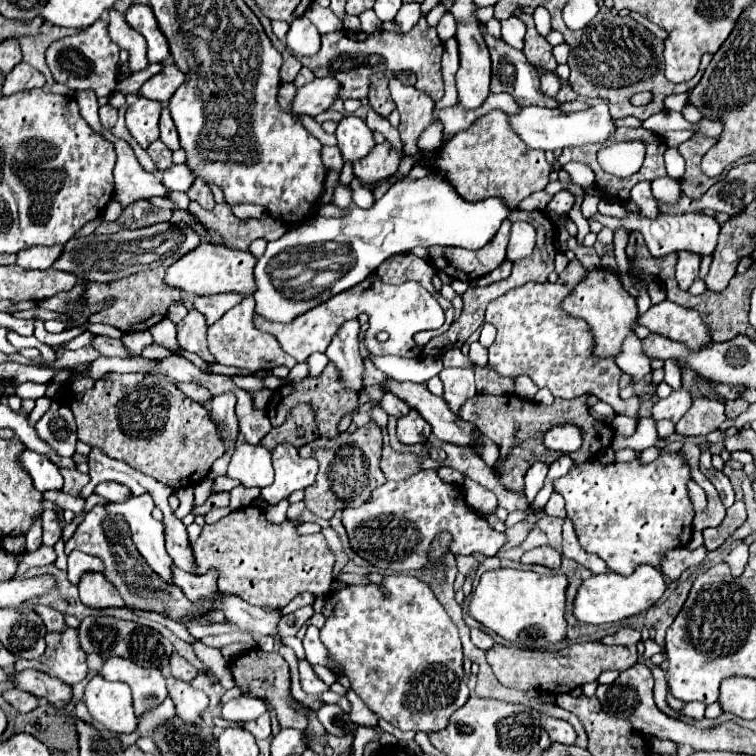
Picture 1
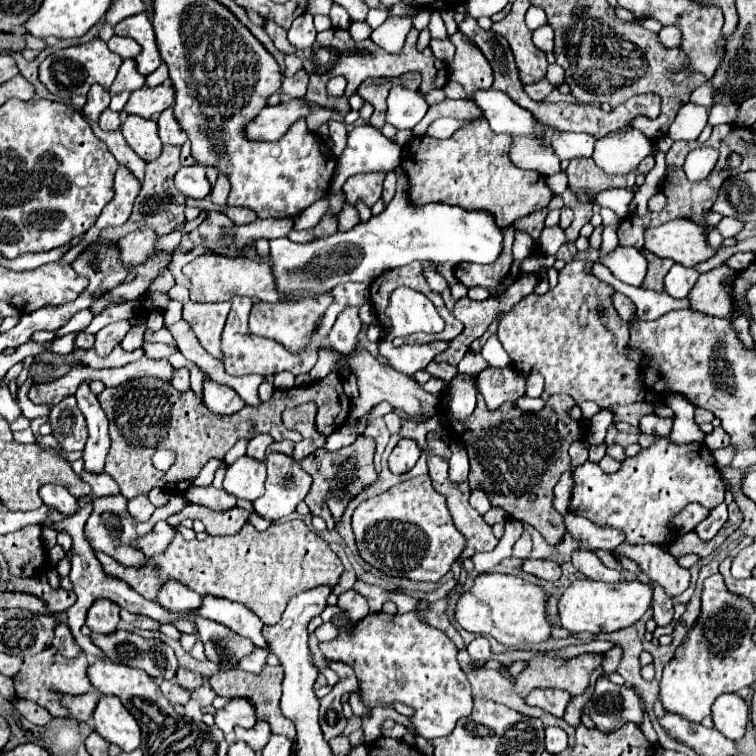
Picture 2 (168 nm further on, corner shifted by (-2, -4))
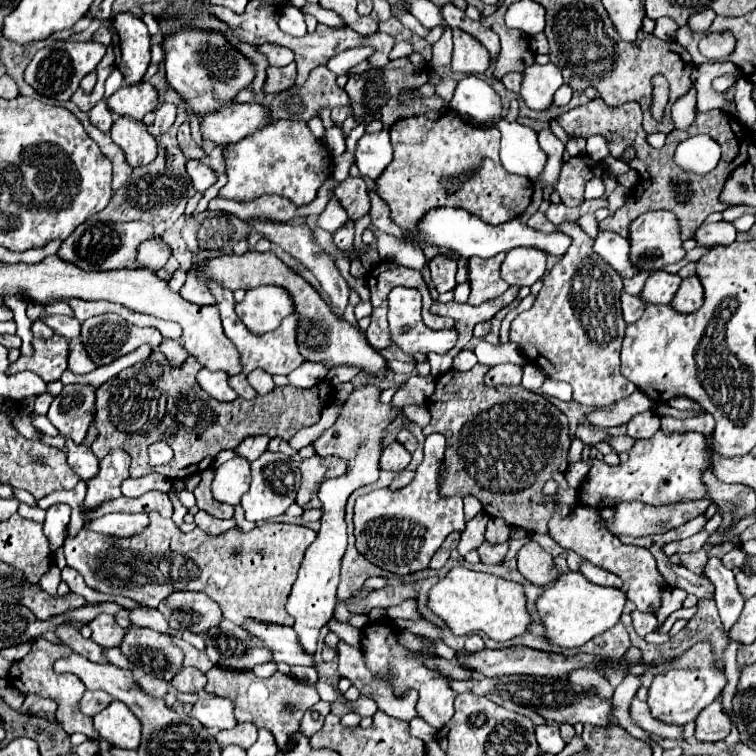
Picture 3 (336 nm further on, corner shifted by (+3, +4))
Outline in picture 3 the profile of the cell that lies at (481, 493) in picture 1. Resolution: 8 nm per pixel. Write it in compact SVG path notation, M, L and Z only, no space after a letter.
M466 496L464 498L464 512L466 512L466 520L472 520L476 514L482 512L482 504L476 498Z

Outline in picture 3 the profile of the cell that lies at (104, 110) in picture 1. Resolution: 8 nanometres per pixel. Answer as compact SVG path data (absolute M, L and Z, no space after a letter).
M100 100L100 102L88 112L88 116L90 116L90 122L92 122L98 130L102 130L102 132L108 132L110 126L112 126L112 122L114 122L114 116L112 116L112 112L108 112L104 100Z

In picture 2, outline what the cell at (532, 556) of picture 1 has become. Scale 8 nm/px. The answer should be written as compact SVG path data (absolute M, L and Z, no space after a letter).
M527 558L523 562L523 570L527 574L535 574L539 578L545 578L545 580L559 580L561 576L561 566L557 562L551 562L551 560L531 560Z

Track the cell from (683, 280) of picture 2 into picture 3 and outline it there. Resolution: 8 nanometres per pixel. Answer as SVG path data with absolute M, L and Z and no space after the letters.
M652 272L646 280L644 290L640 292L640 298L646 304L670 304L670 300L676 294L680 282L682 282L682 278L678 274Z

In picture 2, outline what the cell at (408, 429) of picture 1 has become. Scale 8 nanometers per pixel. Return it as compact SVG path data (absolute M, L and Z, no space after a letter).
M401 438L389 456L389 468L395 474L403 474L415 466L419 456L421 456L421 448L417 446L417 442L409 438Z

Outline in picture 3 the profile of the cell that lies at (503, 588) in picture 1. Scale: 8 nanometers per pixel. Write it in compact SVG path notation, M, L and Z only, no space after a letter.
M464 566L452 568L436 586L430 588L426 606L446 622L454 636L484 632L488 638L496 642L506 642L510 638L524 634L526 626L530 624L522 584L496 578L494 574L474 572Z

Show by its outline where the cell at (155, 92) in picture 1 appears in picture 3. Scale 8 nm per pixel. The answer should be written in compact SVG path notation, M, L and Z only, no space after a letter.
M148 82L122 86L106 100L106 106L116 116L128 116L128 118L140 122L148 112L156 110L156 106L158 106L156 88Z

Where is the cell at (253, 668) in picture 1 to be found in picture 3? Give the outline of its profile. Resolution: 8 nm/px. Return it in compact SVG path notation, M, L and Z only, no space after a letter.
M214 666L212 670L206 672L206 676L208 676L208 684L204 690L232 700L232 704L236 708L236 722L252 722L256 728L270 730L272 736L276 738L278 746L290 744L292 736L298 732L298 724L300 724L304 712L320 702L320 696L316 692L314 684L300 682L300 680L296 680L292 676L284 676L280 672L262 680L254 672L232 672L228 668Z

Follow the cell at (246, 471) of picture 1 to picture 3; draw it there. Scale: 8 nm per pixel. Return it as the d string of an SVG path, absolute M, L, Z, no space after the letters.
M234 456L216 470L212 482L212 496L222 504L236 506L240 498L248 492L248 484L250 484L250 462L244 460L242 456Z

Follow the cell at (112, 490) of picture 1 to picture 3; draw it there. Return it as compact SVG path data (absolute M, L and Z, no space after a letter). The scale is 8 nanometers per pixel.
M66 440L66 458L68 466L84 480L92 478L98 468L98 460L94 452L84 444L74 444L72 440Z

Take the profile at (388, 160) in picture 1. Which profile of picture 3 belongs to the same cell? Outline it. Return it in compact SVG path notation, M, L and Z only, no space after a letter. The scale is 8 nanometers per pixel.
M346 178L336 188L336 198L350 220L360 220L370 210L370 198L362 178Z

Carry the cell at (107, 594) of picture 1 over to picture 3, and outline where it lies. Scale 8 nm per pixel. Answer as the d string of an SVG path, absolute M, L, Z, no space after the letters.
M100 614L90 624L92 640L102 648L118 648L124 638L124 628L114 622L112 614Z

